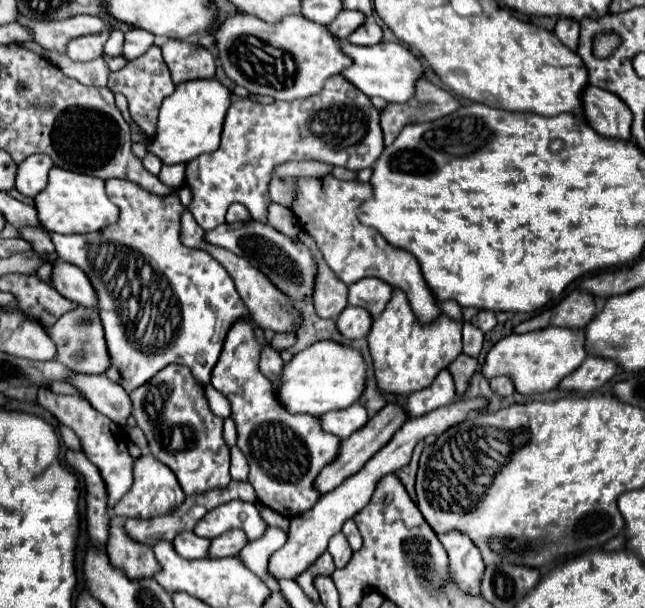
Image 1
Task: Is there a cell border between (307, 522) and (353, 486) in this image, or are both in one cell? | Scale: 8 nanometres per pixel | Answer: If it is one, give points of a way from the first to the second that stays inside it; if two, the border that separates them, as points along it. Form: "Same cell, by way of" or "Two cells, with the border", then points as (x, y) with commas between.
Same cell, by way of (325, 507)

